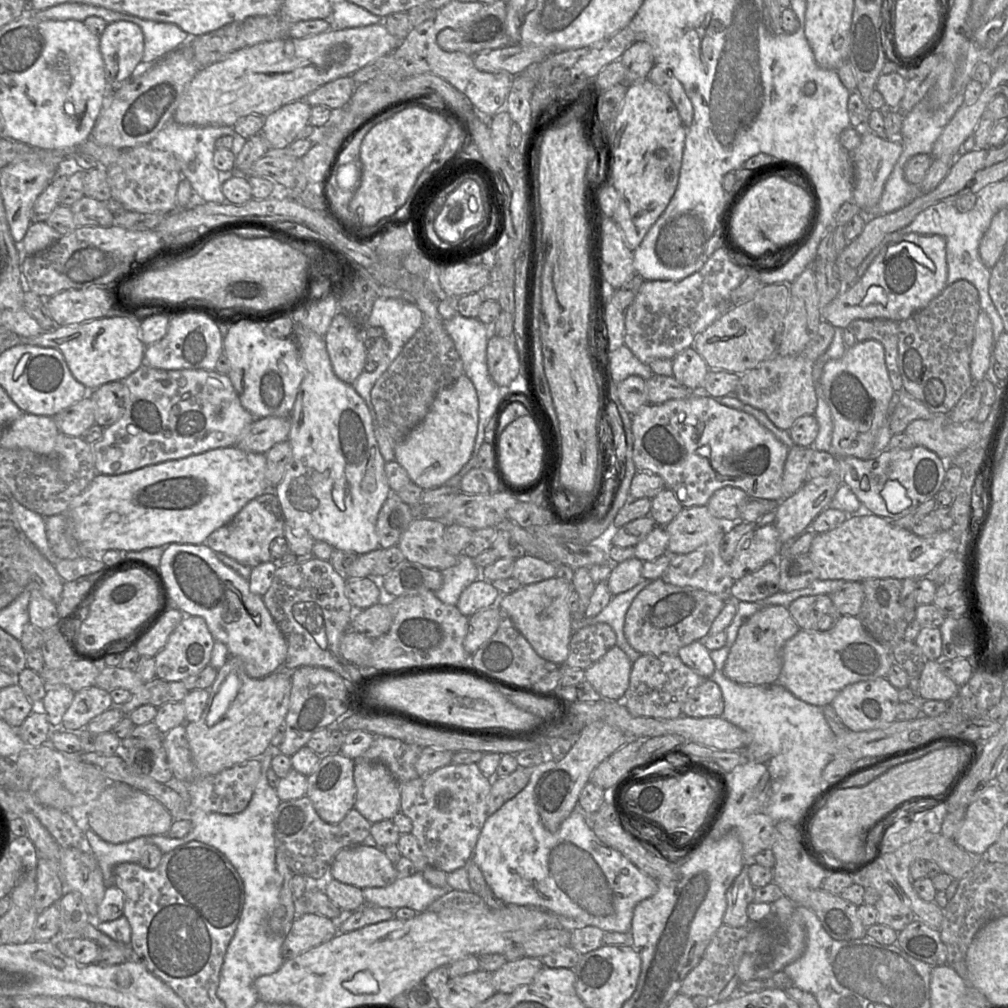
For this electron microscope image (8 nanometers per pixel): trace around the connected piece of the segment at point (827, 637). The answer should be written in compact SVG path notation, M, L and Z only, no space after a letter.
M842 616L837 624L824 632L799 630L783 647L783 665L777 682L798 699L823 707L831 704L835 696L847 685L859 681L885 677L892 663L895 662L890 649L878 643L864 628L856 616Z

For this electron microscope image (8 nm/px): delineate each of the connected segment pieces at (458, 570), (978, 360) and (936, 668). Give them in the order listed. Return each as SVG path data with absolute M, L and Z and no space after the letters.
M465 554L458 556L457 563L443 571L442 586L434 592L435 596L446 605L456 606L461 593L473 582L481 578L481 571L473 559Z
M980 311L975 324L970 354L970 372L973 382L983 380L990 367L994 348L993 327L986 312Z
M927 660L918 683L918 695L924 701L949 701L958 694L958 686L945 673L937 660Z

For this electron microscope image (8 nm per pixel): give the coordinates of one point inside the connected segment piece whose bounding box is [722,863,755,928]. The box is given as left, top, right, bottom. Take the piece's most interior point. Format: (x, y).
(740, 894)

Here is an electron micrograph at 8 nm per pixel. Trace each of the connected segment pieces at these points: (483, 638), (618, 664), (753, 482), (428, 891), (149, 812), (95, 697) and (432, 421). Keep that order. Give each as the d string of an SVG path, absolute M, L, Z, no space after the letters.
M495 605L469 617L467 634L463 641L464 649L469 655L473 655L497 631L499 611L499 606Z
M614 646L584 671L585 680L602 699L617 701L628 689L632 665L626 653Z
M691 392L684 399L647 404L632 415L633 461L638 472L660 476L683 508L704 506L723 487L737 487L750 498L781 501L784 464L790 448L778 440L753 415L716 401L703 392Z
M416 873L406 878L398 877L393 884L385 888L364 888L362 893L366 904L371 906L392 911L409 908L416 913L423 913L430 904L450 890L452 889L449 887L433 887L421 873Z
M109 782L97 799L84 808L91 830L112 844L142 836L166 835L174 821L170 812L157 799L122 782Z
M96 686L75 692L73 701L62 718L61 729L81 730L93 718L113 706L110 692Z
M464 374L435 397L425 418L396 445L395 460L406 470L412 483L423 490L444 486L469 461L476 440L479 422L479 401L472 381Z

